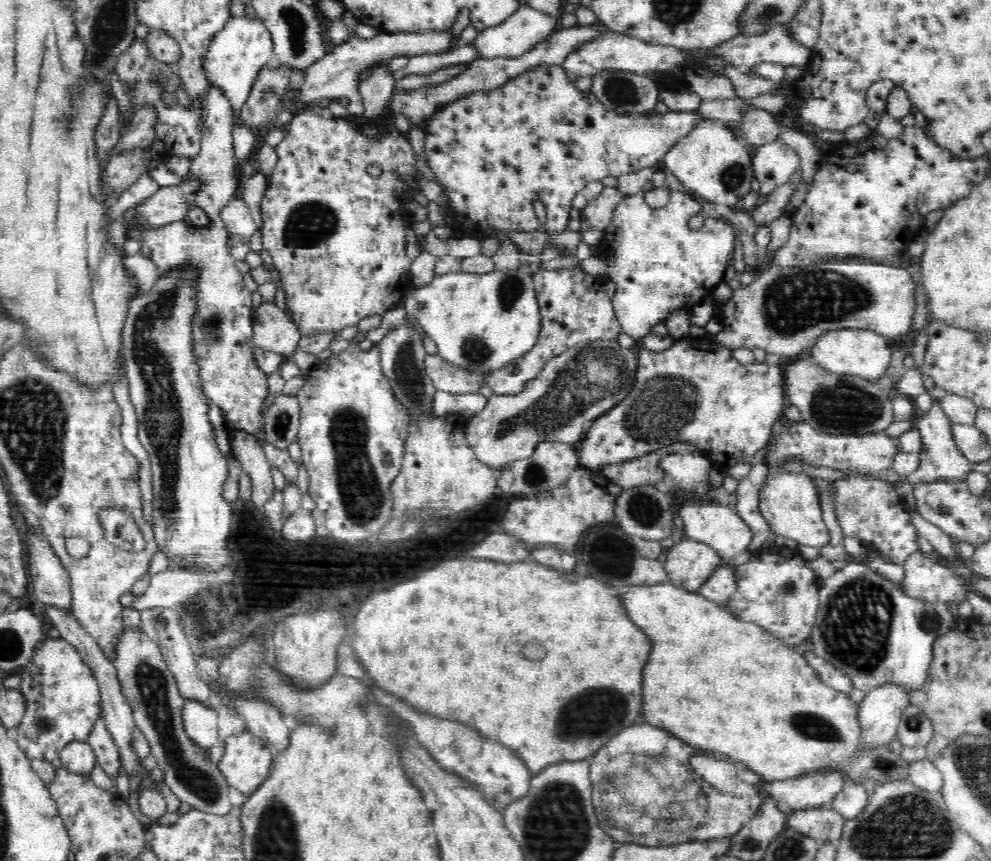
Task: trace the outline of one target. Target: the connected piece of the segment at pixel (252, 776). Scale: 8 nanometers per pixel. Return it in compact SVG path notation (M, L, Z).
M246 730L224 740L224 750L222 756L216 758L216 768L230 789L249 795L269 773L272 754L261 739Z

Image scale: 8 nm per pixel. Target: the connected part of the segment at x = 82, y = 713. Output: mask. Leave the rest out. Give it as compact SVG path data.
M46 637L35 648L28 664L18 667L12 674L18 674L20 686L17 691L24 701L23 713L20 724L17 724L13 737L18 746L30 759L38 759L46 763L56 764L57 752L71 742L84 742L100 717L100 693L96 677L92 669L87 666L79 650L68 644L63 638Z

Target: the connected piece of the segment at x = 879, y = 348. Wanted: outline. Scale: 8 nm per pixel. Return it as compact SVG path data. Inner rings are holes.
M843 328L823 332L813 342L813 359L830 372L861 376L866 380L874 380L885 375L886 368L892 360L893 341L868 329Z

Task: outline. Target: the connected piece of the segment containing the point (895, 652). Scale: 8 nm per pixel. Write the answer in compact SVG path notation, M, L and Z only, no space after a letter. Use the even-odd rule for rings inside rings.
M858 559L846 561L844 568L836 569L832 576L820 581L818 603L809 636L813 654L842 669L852 679L854 688L864 692L880 683L894 681L913 693L925 679L932 658L932 641L954 626L956 616L947 603L910 597L902 584L887 580L883 574Z

